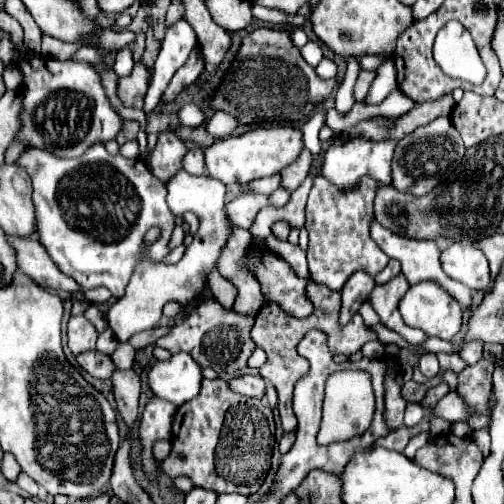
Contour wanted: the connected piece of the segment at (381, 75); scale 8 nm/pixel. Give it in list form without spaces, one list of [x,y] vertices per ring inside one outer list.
[[[388,59],[384,65],[378,67],[376,71],[376,79],[370,87],[370,93],[368,97],[364,99],[366,105],[380,105],[392,91],[398,89],[398,83],[396,83],[396,75],[392,73],[392,61]]]

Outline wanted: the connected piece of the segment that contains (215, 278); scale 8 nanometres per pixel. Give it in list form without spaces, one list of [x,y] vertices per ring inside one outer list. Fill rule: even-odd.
[[[216,269],[208,277],[211,293],[226,308],[231,308],[234,304],[237,289],[227,279],[224,279]]]

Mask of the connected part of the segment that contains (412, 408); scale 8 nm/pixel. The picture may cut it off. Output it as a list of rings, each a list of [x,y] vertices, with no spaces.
[[[408,403],[406,415],[404,415],[404,425],[406,425],[406,427],[414,427],[422,417],[424,417],[422,407],[420,407],[418,403]]]

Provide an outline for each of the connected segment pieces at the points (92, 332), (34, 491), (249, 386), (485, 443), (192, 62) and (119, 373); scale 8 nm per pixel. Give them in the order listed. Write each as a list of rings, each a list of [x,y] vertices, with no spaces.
[[[70,317],[68,321],[68,347],[72,349],[74,355],[84,353],[88,349],[94,349],[98,339],[96,327],[84,317]]]
[[[20,471],[20,475],[18,475],[16,483],[18,483],[18,487],[20,487],[20,489],[28,491],[28,493],[30,493],[30,495],[34,495],[34,497],[40,493],[40,491],[38,491],[38,483],[36,483],[32,477],[28,477],[24,471]]]
[[[240,375],[240,377],[234,377],[228,381],[228,387],[244,397],[256,397],[256,399],[262,399],[264,397],[264,379],[260,375]]]
[[[487,429],[473,431],[472,438],[484,457],[490,453],[491,439]]]
[[[196,49],[190,53],[188,61],[176,71],[176,75],[172,77],[170,85],[164,91],[164,99],[172,101],[186,85],[192,85],[194,79],[200,75],[200,71],[204,69],[204,63],[200,63],[200,55],[196,55]]]
[[[117,369],[111,380],[118,412],[128,429],[132,430],[136,426],[139,415],[140,377],[132,369]]]

